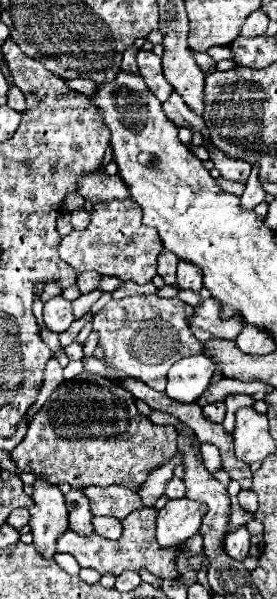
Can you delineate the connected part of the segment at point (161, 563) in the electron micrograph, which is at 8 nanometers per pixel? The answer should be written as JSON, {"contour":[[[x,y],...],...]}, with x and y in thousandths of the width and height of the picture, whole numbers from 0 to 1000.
{"contour":[[[523,848],[523,851],[495,851],[473,861],[444,865],[444,891],[430,902],[386,902],[386,898],[357,898],[350,891],[329,895],[278,895],[264,885],[235,885],[220,891],[220,898],[206,902],[206,922],[242,922],[256,925],[292,945],[321,945],[321,948],[350,948],[357,958],[401,955],[415,962],[430,962],[444,952],[502,952],[502,948],[531,948],[545,958],[574,962],[574,965],[639,965],[632,955],[632,928],[646,922],[646,912],[632,915],[581,915],[567,912],[560,902],[560,861],[567,851],[560,848]]]}

